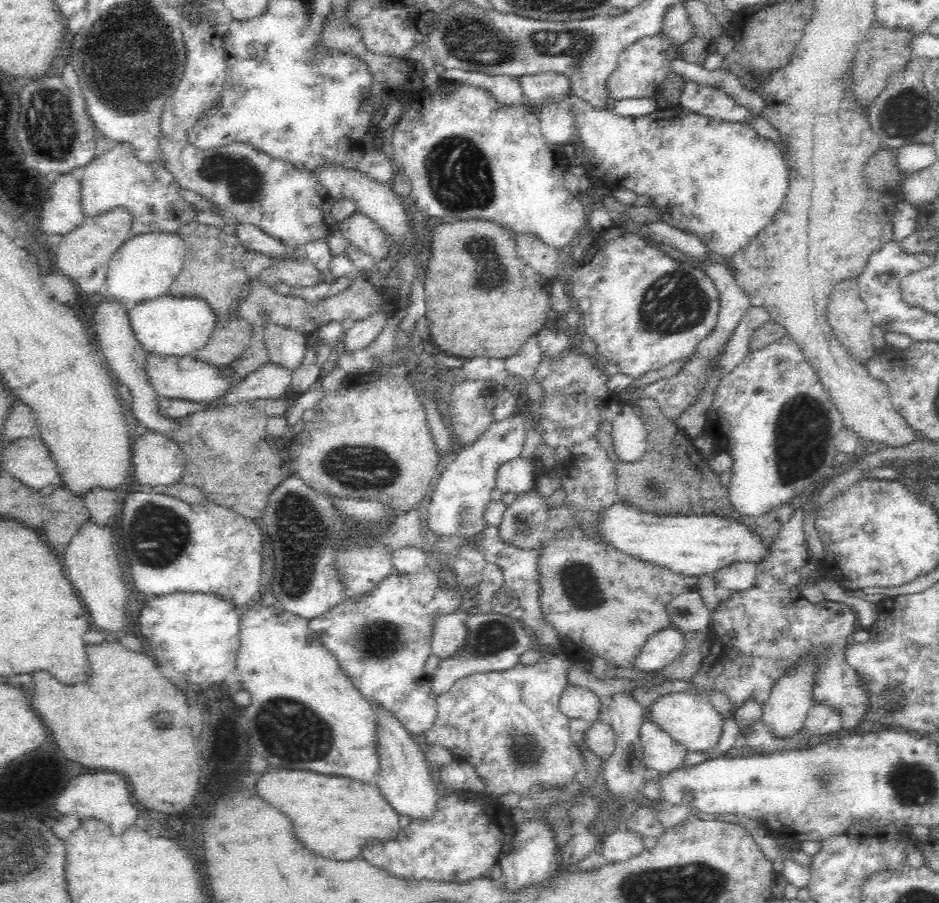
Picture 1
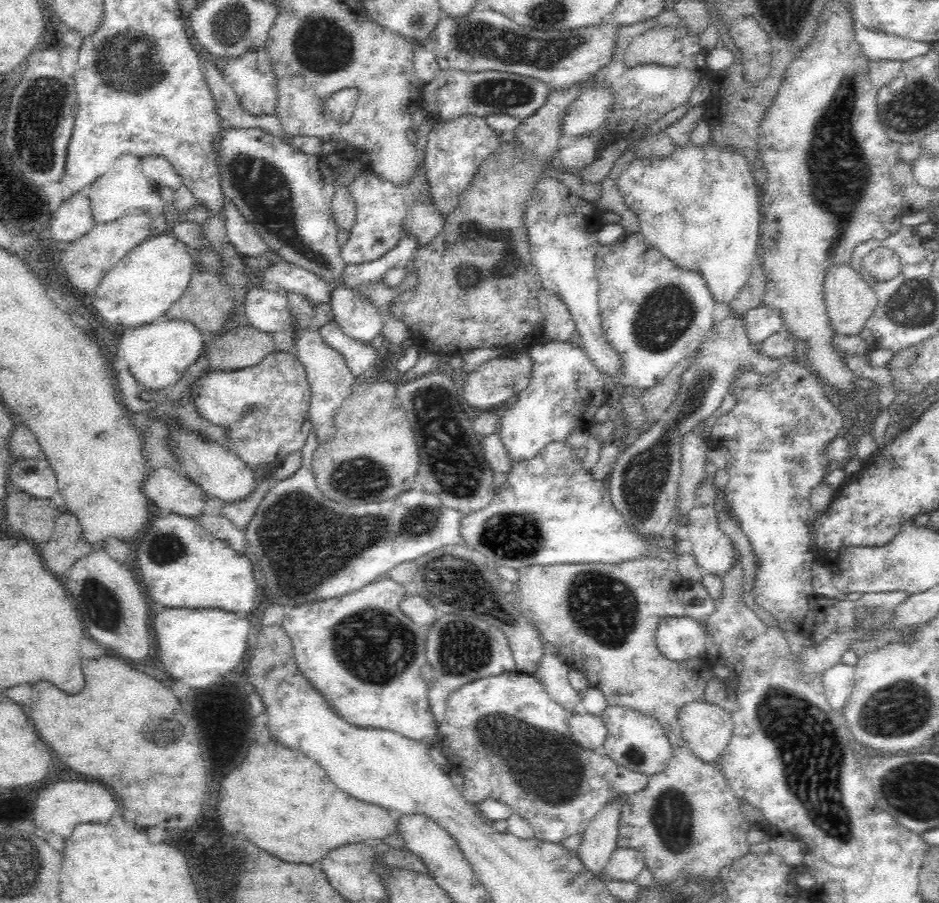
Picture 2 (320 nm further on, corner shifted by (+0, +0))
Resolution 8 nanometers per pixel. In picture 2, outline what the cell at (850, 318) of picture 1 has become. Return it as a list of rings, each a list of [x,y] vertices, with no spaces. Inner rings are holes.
[[[841,266],[830,270],[827,274],[825,299],[831,323],[841,337],[860,335],[877,305],[874,289],[851,266]]]

